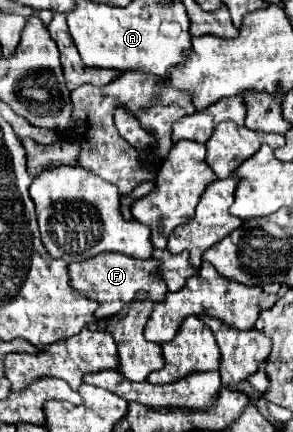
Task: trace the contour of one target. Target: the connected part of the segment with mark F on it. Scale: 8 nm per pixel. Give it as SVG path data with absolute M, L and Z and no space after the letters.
M106 252L106 254L98 254L82 264L70 264L68 272L70 272L70 284L82 292L84 296L100 302L100 310L96 312L98 320L110 318L114 316L122 304L130 304L132 300L152 300L154 304L162 302L168 294L168 288L162 280L162 276L158 274L158 266L160 260L156 258L148 258L148 260L136 260L124 254L114 254L114 252Z

